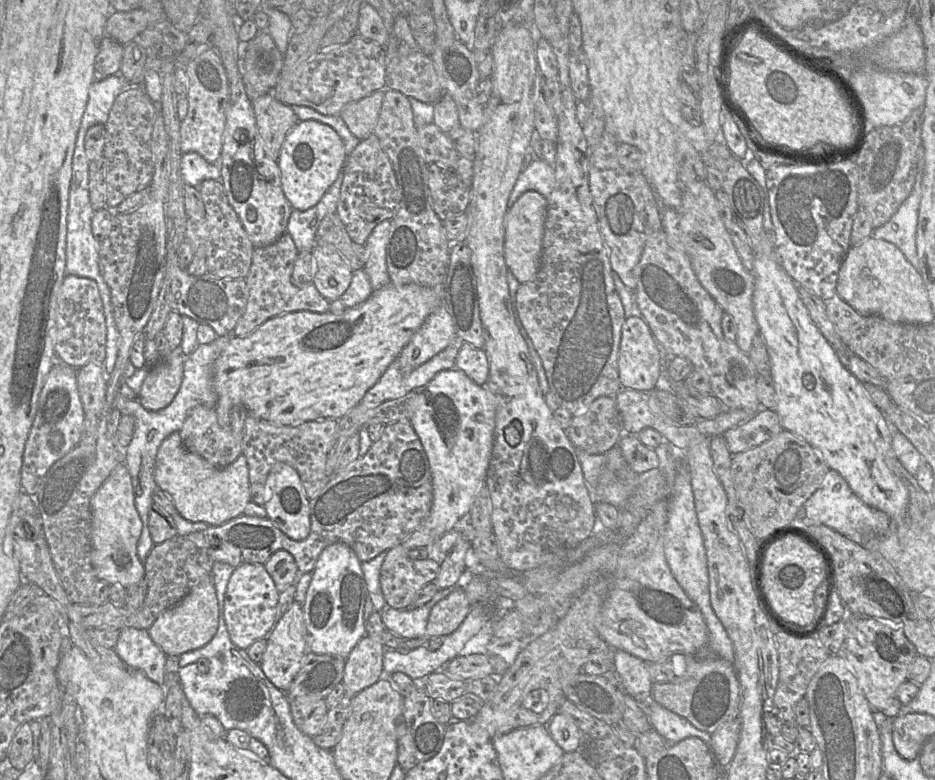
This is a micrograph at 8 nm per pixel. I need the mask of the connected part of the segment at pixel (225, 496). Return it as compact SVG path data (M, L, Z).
M173 432L161 443L154 469L157 486L173 500L177 512L192 522L221 525L243 514L251 500L247 460L240 455L225 468L215 468L204 458L189 452L179 432Z

